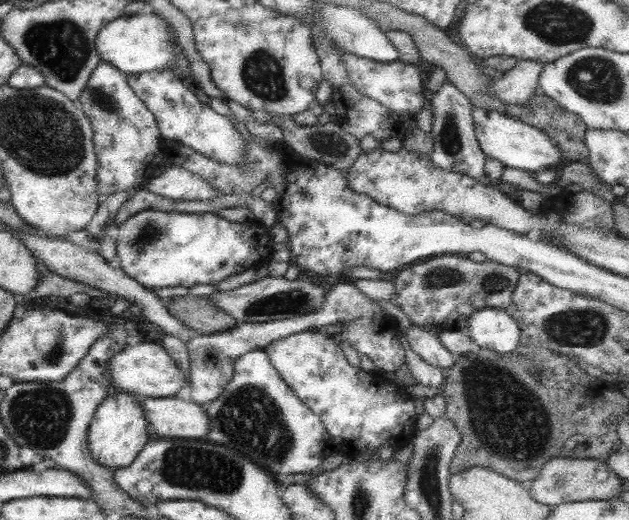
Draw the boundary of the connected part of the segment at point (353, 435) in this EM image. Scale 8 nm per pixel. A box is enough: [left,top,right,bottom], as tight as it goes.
[261,332,417,454]

